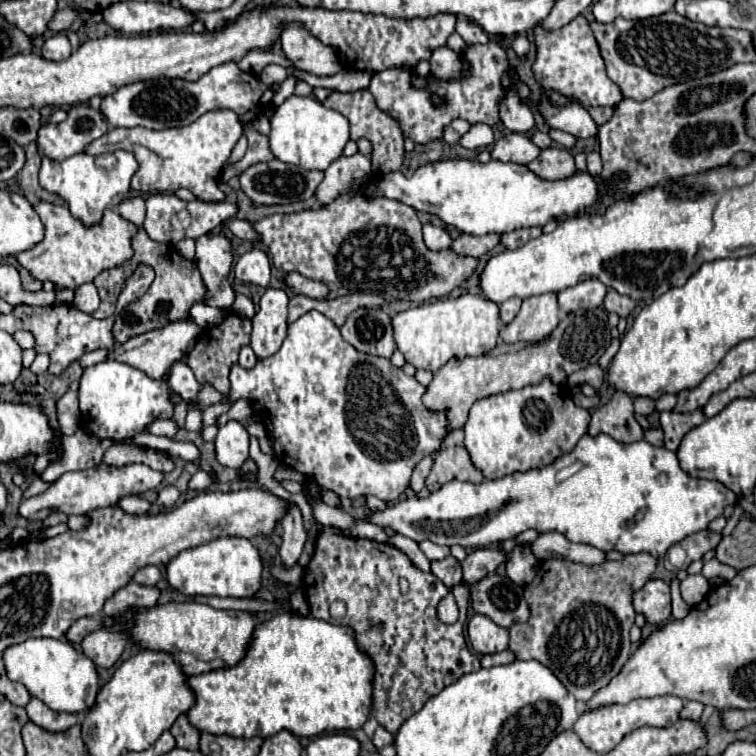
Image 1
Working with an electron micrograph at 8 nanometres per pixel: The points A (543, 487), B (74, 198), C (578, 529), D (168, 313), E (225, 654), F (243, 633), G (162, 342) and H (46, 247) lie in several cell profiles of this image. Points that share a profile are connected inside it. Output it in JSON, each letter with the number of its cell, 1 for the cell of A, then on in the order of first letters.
{"A":1,"B":2,"C":1,"D":3,"E":4,"F":4,"G":5,"H":6}

